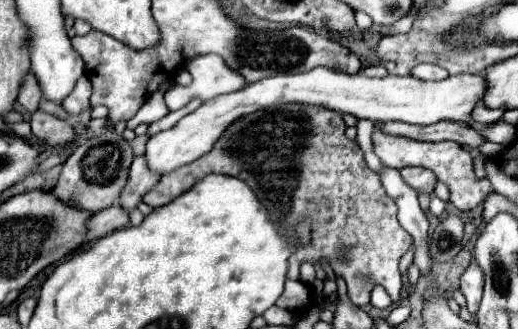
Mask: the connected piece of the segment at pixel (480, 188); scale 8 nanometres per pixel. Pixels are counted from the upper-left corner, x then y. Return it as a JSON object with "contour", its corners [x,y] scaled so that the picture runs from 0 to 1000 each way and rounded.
{"contour":[[[732,386],[720,398],[716,422],[720,422],[724,471],[747,508],[774,514],[774,508],[786,508],[786,502],[813,502],[820,514],[832,514],[844,538],[851,538],[851,550],[867,562],[867,574],[871,574],[871,617],[886,641],[909,641],[913,629],[932,617],[940,605],[940,593],[952,587],[948,556],[940,544],[921,550],[921,538],[913,526],[905,459],[894,459],[894,447],[886,435],[878,435],[878,429],[817,435],[817,429],[801,429],[801,422],[786,422],[786,416],[770,416],[770,410],[747,410]]]}

